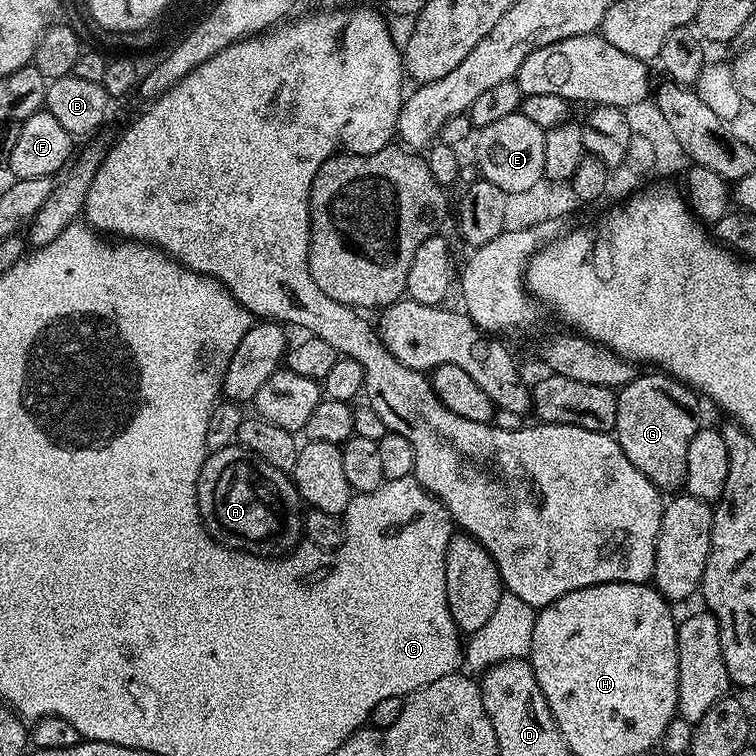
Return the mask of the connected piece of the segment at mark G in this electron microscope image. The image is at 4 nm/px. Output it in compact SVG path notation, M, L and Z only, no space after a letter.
M637 375L616 392L618 418L614 435L626 458L646 474L653 486L661 493L672 494L684 488L686 450L690 450L690 442L698 431L691 412L693 393L667 375L652 375L656 376Z

